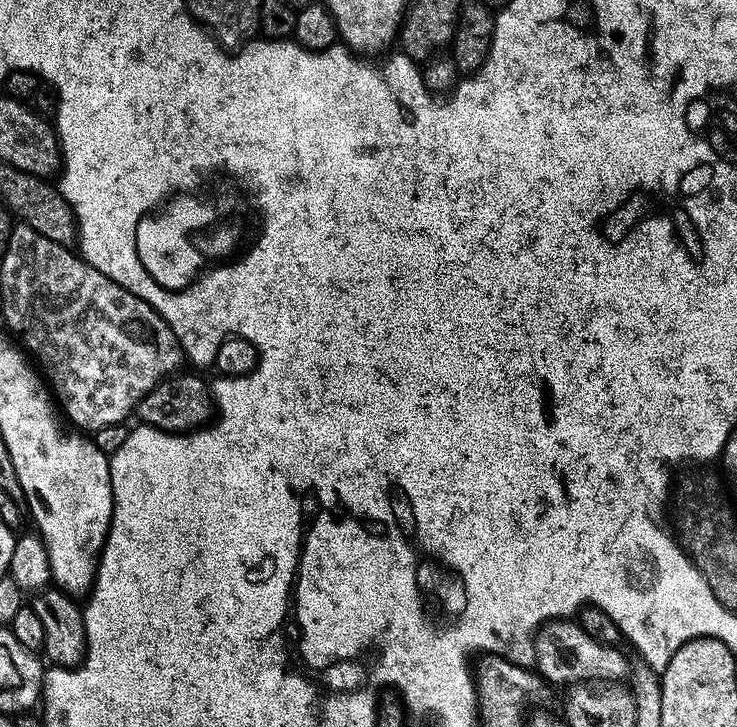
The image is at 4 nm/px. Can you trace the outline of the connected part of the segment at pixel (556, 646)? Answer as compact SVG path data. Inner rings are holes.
M574 620L553 621L537 632L533 639L537 673L552 686L582 686L594 683L620 684L631 677L632 665L617 647L610 647L592 638Z

